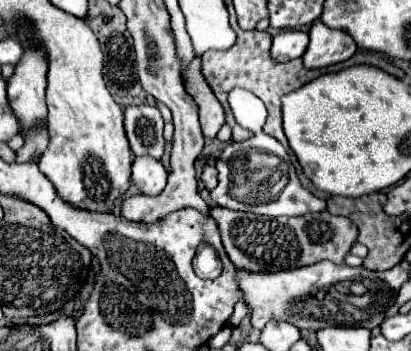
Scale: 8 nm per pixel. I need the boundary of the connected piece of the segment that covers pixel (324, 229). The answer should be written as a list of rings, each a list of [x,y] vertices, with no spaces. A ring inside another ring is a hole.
[[[220,206],[210,210],[212,218],[218,222],[222,232],[222,244],[226,254],[238,270],[262,274],[262,272],[282,272],[296,270],[302,266],[316,264],[320,260],[330,260],[334,264],[344,264],[344,256],[350,252],[358,238],[358,230],[350,218],[334,216],[328,210],[316,214],[304,214],[296,218],[278,216],[266,218],[248,212],[232,212]]]

